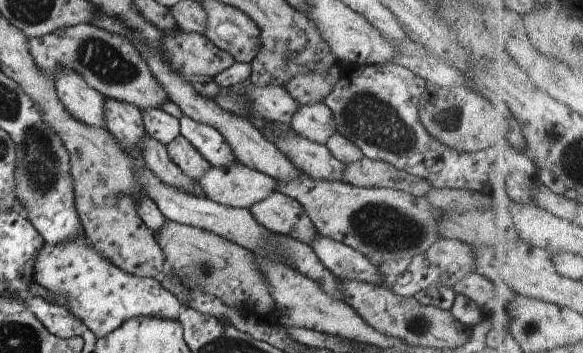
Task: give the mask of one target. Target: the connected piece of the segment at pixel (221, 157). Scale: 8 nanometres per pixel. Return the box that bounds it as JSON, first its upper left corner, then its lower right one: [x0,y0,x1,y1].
[179,115,237,168]

